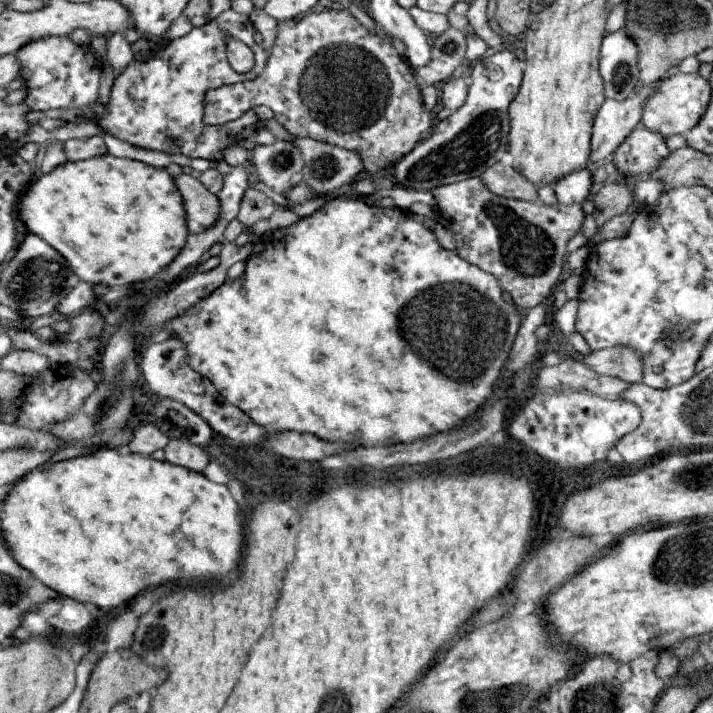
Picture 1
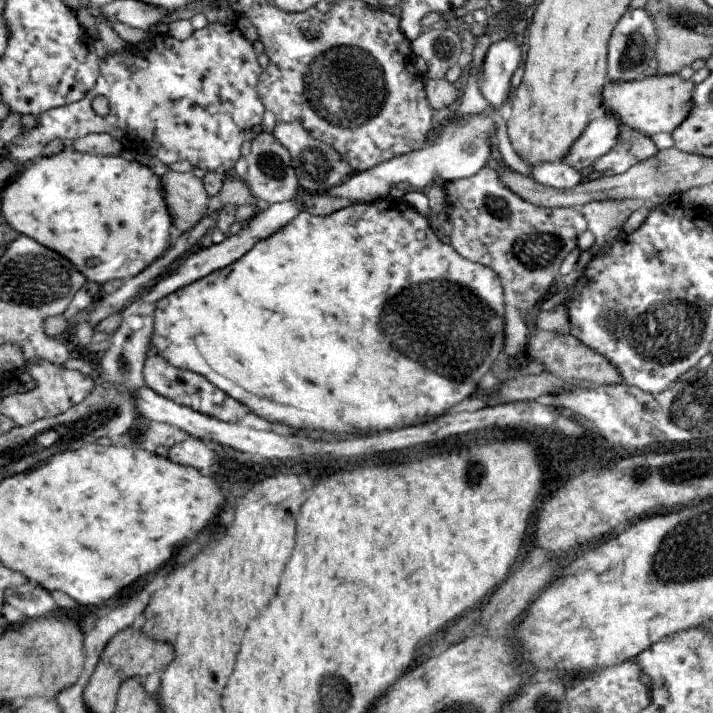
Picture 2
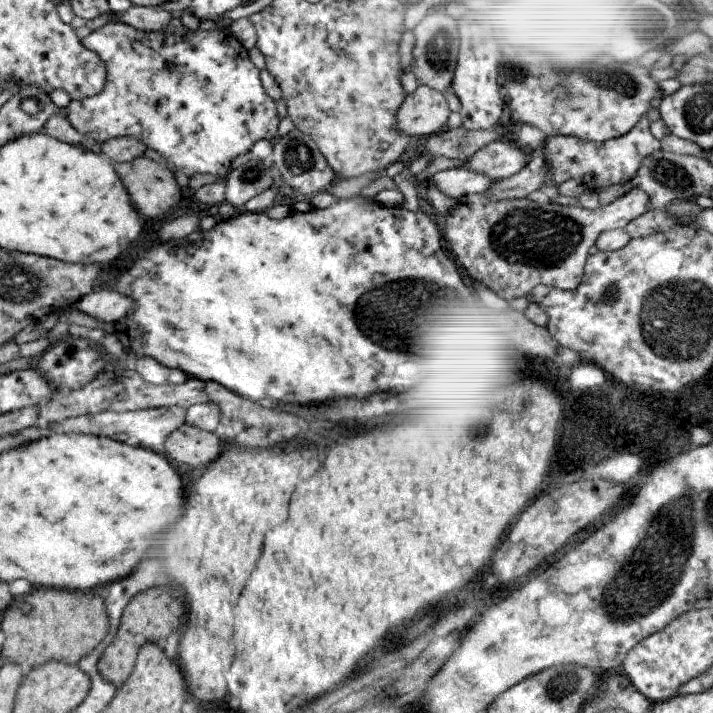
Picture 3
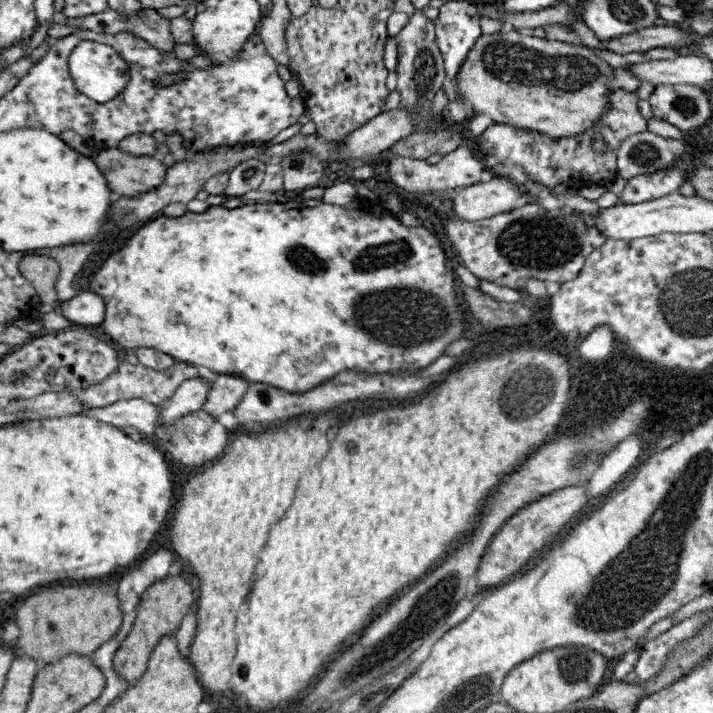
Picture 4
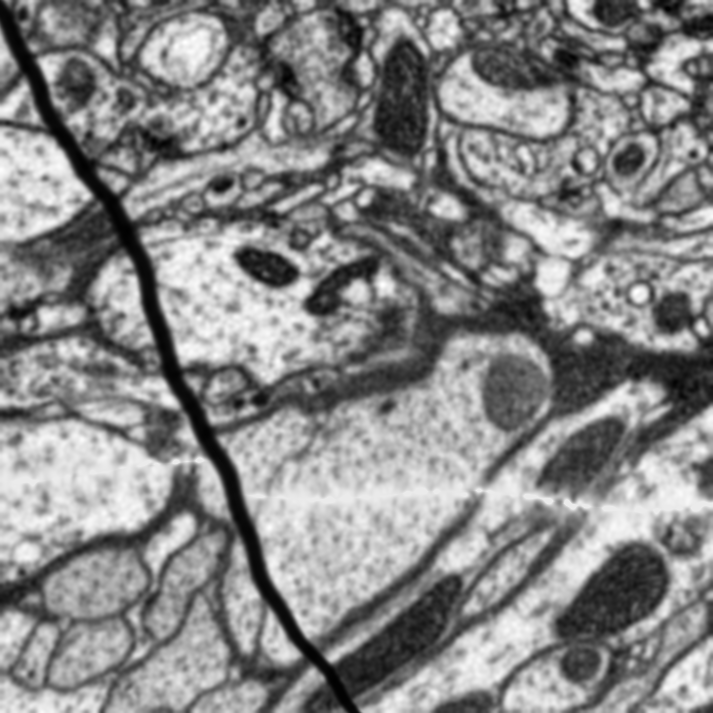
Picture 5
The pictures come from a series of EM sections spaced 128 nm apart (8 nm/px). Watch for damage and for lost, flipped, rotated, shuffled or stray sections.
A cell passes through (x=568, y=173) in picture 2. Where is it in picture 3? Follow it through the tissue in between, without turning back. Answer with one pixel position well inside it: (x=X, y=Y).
(x=500, y=160)

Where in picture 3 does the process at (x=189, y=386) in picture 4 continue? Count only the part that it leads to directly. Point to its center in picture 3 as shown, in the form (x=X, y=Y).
(x=152, y=427)

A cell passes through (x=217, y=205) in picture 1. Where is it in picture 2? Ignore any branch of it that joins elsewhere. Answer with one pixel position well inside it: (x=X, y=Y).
(x=186, y=197)

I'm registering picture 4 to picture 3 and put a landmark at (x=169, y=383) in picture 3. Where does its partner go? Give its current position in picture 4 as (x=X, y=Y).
(x=168, y=375)

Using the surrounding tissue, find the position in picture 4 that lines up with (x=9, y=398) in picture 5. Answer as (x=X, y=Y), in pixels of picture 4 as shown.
(x=10, y=391)

